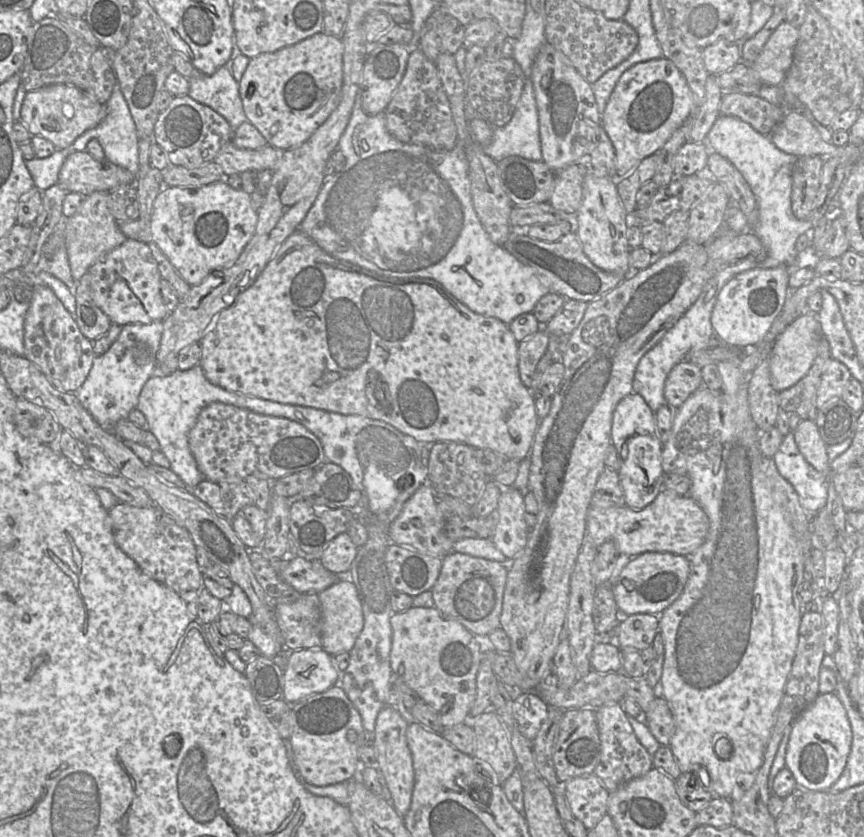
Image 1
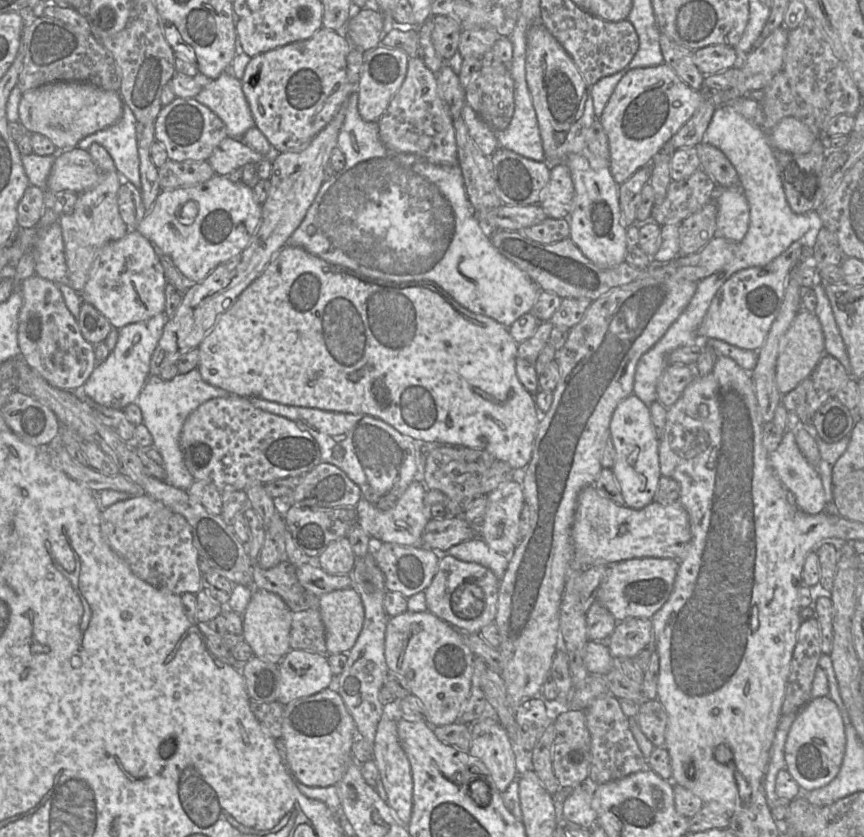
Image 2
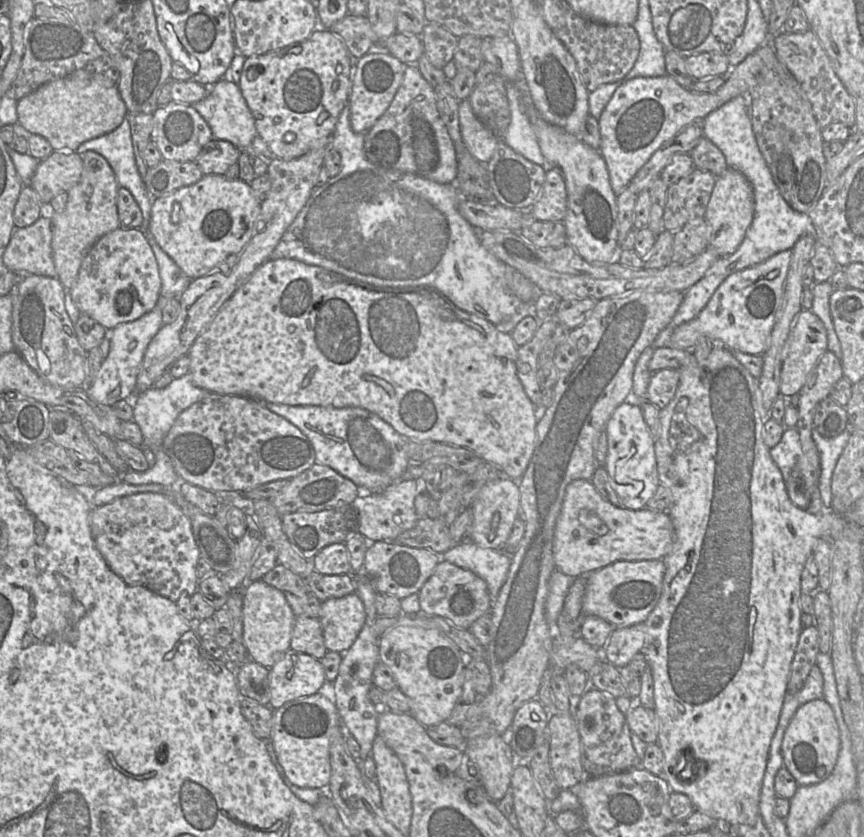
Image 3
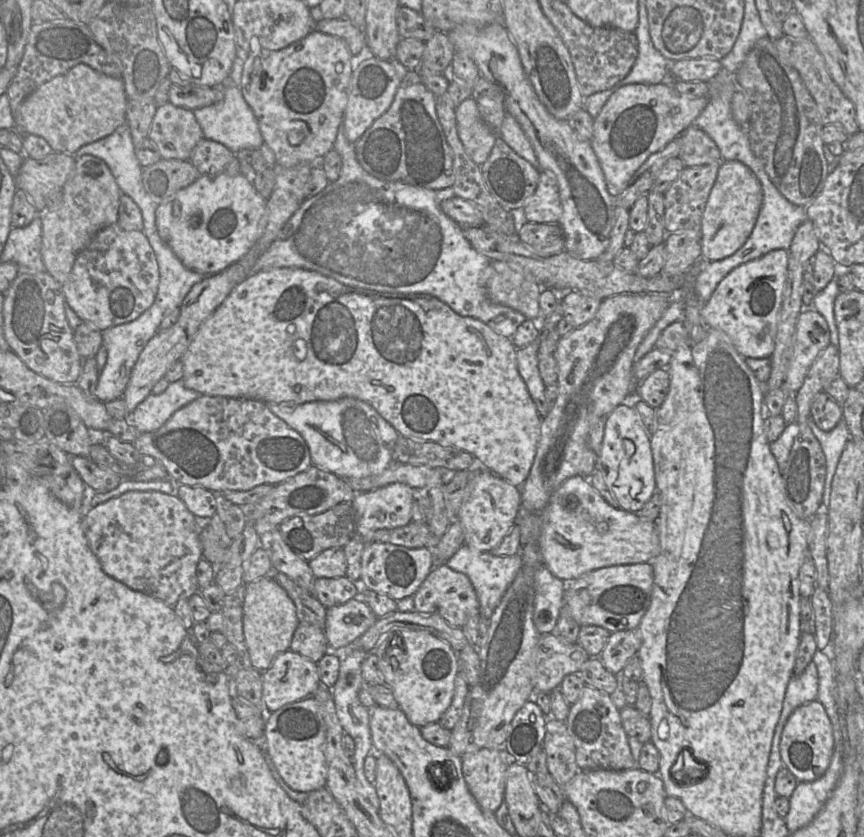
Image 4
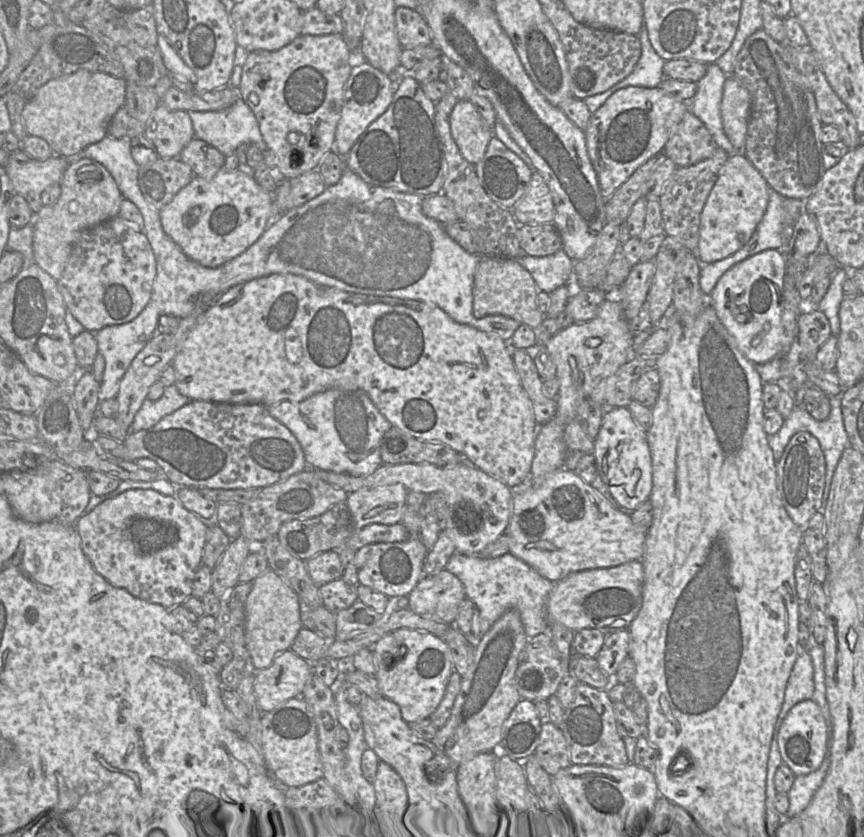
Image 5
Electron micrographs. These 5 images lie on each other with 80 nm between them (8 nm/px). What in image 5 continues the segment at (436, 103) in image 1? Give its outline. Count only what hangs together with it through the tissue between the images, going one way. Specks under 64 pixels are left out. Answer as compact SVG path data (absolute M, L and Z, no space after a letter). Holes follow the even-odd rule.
M412 73L404 75L395 86L392 101L383 114L358 138L345 158L345 168L372 186L427 197L442 192L446 176L443 146L435 123L436 103L423 91Z

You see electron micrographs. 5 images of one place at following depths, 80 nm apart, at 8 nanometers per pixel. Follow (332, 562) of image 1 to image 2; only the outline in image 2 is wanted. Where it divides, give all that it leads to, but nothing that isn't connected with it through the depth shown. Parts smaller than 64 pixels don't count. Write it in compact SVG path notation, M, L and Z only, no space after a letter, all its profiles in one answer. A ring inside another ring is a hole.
M342 537L331 542L314 561L330 575L349 575L356 559L348 538Z

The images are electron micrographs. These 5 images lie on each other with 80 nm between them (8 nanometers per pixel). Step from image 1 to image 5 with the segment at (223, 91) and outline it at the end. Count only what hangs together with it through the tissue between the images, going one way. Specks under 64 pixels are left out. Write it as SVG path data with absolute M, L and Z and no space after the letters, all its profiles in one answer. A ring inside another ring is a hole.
M241 97L224 110L188 113L195 138L207 142L225 156L234 154L243 143L253 143L262 152L268 149L254 113Z

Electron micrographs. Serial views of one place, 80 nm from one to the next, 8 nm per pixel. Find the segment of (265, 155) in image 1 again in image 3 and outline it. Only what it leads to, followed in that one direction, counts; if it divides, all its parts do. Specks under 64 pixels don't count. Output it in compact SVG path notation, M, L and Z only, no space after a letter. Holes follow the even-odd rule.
M213 139L207 143L197 156L203 175L225 175L228 168L238 163L241 150L225 140Z

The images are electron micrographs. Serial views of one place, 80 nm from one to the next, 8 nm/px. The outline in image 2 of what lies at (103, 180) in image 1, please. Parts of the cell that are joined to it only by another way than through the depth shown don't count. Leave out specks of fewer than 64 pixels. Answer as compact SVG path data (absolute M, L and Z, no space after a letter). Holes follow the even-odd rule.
M77 147L59 152L52 165L46 192L81 194L93 188L100 179L97 164L87 150Z

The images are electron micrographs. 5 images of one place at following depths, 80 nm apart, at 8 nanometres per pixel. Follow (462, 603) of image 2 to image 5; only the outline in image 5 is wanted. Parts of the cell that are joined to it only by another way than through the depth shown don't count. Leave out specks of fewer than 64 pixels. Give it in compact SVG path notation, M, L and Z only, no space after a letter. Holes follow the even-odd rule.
M445 568L420 579L408 595L408 609L415 614L436 622L454 625L459 606L466 598L462 582Z

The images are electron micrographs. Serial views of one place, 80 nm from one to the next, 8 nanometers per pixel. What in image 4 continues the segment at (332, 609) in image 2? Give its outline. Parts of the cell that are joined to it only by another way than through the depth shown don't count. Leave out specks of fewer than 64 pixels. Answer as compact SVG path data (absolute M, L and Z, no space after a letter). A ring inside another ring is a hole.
M355 598L327 608L323 632L329 648L336 653L342 653L344 648L362 636L376 619L368 605Z

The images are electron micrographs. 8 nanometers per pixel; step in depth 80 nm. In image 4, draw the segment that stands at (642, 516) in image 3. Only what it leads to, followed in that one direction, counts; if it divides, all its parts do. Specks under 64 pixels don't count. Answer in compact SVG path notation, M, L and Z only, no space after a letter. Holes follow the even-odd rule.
M581 475L565 480L551 495L540 515L541 536L539 547L542 566L546 566L557 578L571 582L600 568L651 562L660 552L660 540L655 521L643 519L637 513L613 508Z

